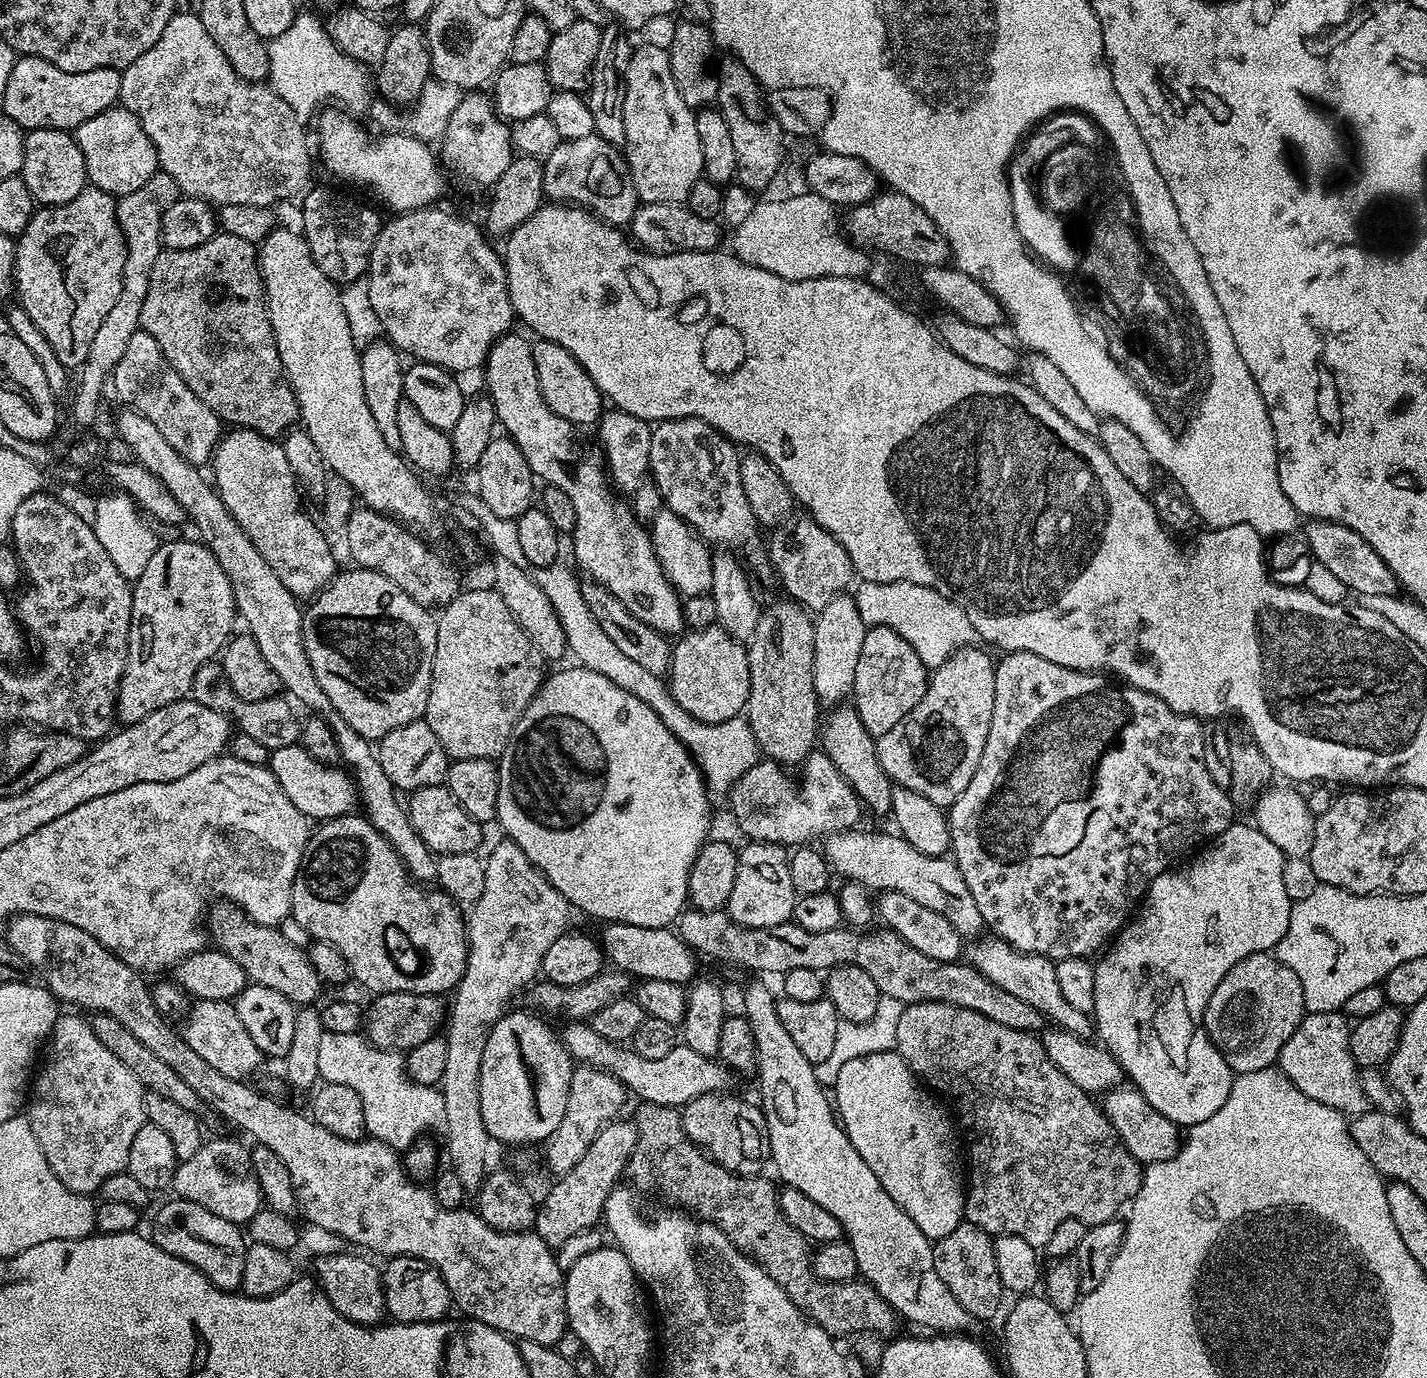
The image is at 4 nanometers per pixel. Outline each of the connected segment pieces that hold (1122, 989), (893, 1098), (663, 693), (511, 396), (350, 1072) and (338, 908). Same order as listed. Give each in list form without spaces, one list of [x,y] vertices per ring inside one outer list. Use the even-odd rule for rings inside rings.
[[[1232,823],[1221,836],[1216,837],[1203,851],[1196,854],[1201,854],[1201,856],[1191,857],[1192,864],[1181,863],[1158,878],[1154,878],[1154,882],[1146,893],[1146,903],[1125,923],[1115,939],[1111,941],[1107,951],[1099,957],[1101,960],[1097,959],[1094,964],[1096,970],[1094,974],[1094,1032],[1097,1037],[1100,1035],[1099,1043],[1107,1048],[1109,1054],[1122,1066],[1131,1087],[1137,1088],[1142,1098],[1146,1098],[1146,1102],[1150,1102],[1150,1106],[1158,1110],[1158,1114],[1166,1114],[1170,1122],[1181,1126],[1206,1122],[1206,1118],[1210,1118],[1210,1114],[1216,1113],[1222,1106],[1222,1102],[1226,1102],[1232,1089],[1233,1070],[1226,1062],[1226,1058],[1222,1058],[1222,1054],[1216,1049],[1204,1028],[1204,1011],[1210,1002],[1210,994],[1214,994],[1218,982],[1222,982],[1222,978],[1226,978],[1226,974],[1230,974],[1230,970],[1238,966],[1242,958],[1250,958],[1255,952],[1272,952],[1282,938],[1282,934],[1286,934],[1286,926],[1290,926],[1293,900],[1287,896],[1283,886],[1283,866],[1286,859],[1284,852],[1278,850],[1278,846],[1274,846],[1274,842],[1270,842],[1270,838],[1266,838],[1266,834],[1262,834],[1259,828],[1251,823],[1248,824]]]
[[[895,1050],[868,1053],[864,1057],[851,1059],[839,1071],[834,1085],[834,1108],[854,1150],[858,1150],[866,1166],[874,1170],[878,1182],[882,1182],[882,1190],[886,1190],[886,1194],[890,1194],[890,1198],[894,1198],[894,1202],[898,1202],[898,1206],[902,1206],[904,1212],[910,1214],[914,1226],[918,1226],[918,1230],[922,1230],[922,1234],[926,1234],[933,1242],[950,1234],[950,1230],[954,1230],[964,1220],[966,1195],[962,1144],[956,1141],[958,1128],[949,1109],[947,1107],[944,1109],[939,1102],[941,1103],[908,1069],[907,1062]]]
[[[555,564],[550,567],[535,568],[531,571],[531,577],[536,585],[542,589],[554,606],[555,612],[562,622],[563,630],[566,631],[569,653],[575,655],[583,667],[592,669],[596,673],[610,678],[618,686],[622,686],[628,693],[634,694],[640,701],[646,702],[670,730],[696,758],[704,774],[705,783],[708,785],[709,793],[713,801],[727,801],[733,785],[738,778],[745,774],[746,770],[756,764],[760,758],[760,751],[753,730],[745,717],[739,716],[720,723],[704,723],[693,715],[687,714],[686,710],[674,701],[673,694],[669,690],[667,681],[660,676],[650,673],[650,670],[632,661],[622,650],[610,641],[602,628],[590,613],[581,592],[581,581],[576,578],[577,573]],[[576,575],[576,576],[575,576]]]
[[[512,330],[508,335],[498,338],[498,342],[494,342],[494,346],[488,352],[487,360],[482,365],[484,380],[488,383],[486,395],[494,406],[499,427],[519,443],[522,454],[537,481],[545,480],[543,482],[545,485],[561,488],[566,490],[566,494],[570,494],[570,502],[574,502],[576,519],[570,540],[572,540],[572,552],[580,563],[579,571],[581,573],[584,571],[588,575],[585,577],[610,590],[610,594],[614,594],[614,598],[618,598],[618,602],[622,602],[622,606],[626,606],[626,610],[630,610],[634,618],[646,622],[646,626],[665,634],[673,634],[672,632],[676,631],[679,633],[685,627],[682,597],[664,573],[664,567],[661,566],[652,545],[649,529],[635,516],[633,505],[614,491],[603,455],[595,447],[592,449],[590,445],[583,444],[576,437],[577,429],[571,420],[554,414],[554,410],[546,406],[546,398],[542,398],[542,390],[538,386],[538,370],[534,370],[533,341],[527,335],[524,336],[519,336],[516,330]]]
[[[357,1032],[322,1034],[318,1054],[320,1080],[328,1084],[349,1086],[358,1092],[366,1119],[365,1131],[374,1140],[402,1152],[430,1130],[443,1131],[446,1122],[444,1095],[435,1085],[420,1084],[408,1075],[407,1061],[401,1052],[374,1047]]]
[[[360,814],[337,816],[334,820],[323,821],[320,828],[311,833],[308,845],[304,848],[303,867],[296,873],[292,883],[292,910],[290,915],[298,920],[299,925],[304,926],[313,941],[325,940],[342,958],[346,958],[348,970],[353,981],[357,980],[364,988],[369,988],[369,993],[381,992],[409,992],[410,994],[430,994],[440,996],[444,992],[451,993],[459,984],[462,974],[468,968],[468,938],[466,935],[466,920],[460,916],[461,905],[451,898],[443,890],[437,890],[432,886],[425,886],[408,875],[408,869],[400,861],[399,854],[390,846],[390,842],[378,829]]]

